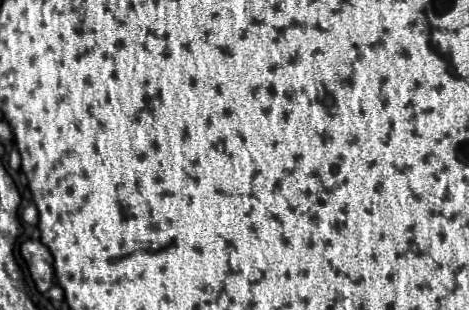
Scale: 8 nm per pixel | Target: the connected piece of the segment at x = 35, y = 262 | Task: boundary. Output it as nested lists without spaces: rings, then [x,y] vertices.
[[[29,239],[21,245],[21,255],[31,271],[31,277],[37,285],[39,291],[47,291],[55,283],[55,273],[53,273],[53,255],[49,249],[35,239]]]

